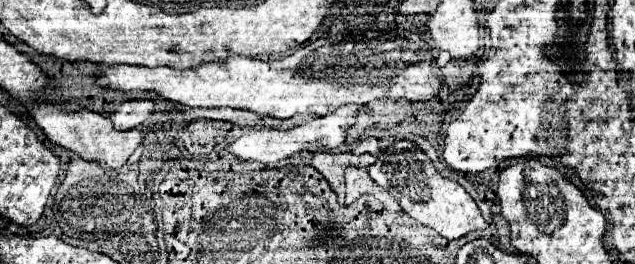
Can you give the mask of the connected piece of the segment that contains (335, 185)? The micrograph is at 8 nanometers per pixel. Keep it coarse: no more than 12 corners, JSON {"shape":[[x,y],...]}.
{"shape":[[315,152],[311,166],[327,178],[345,198],[343,170],[347,166],[367,168],[375,156],[364,153]]}

